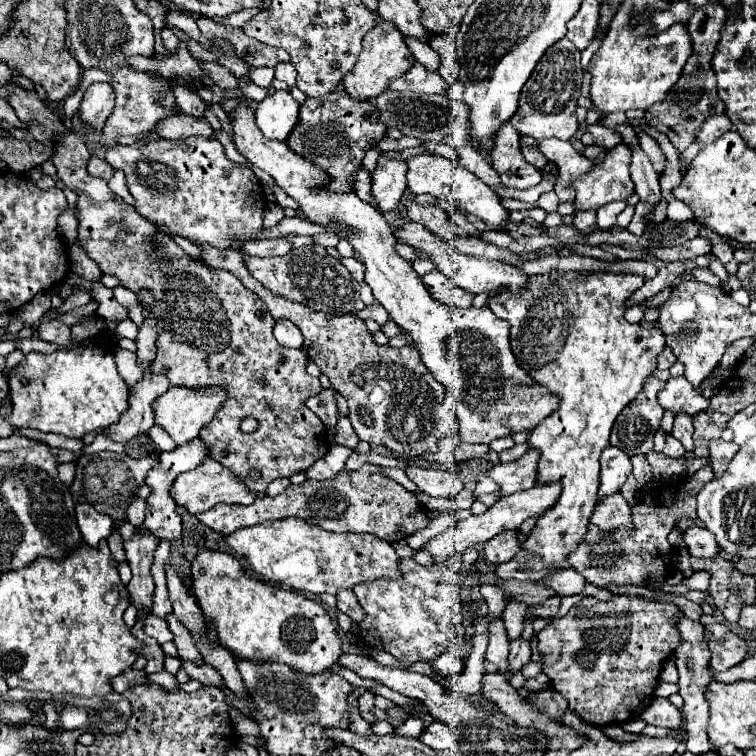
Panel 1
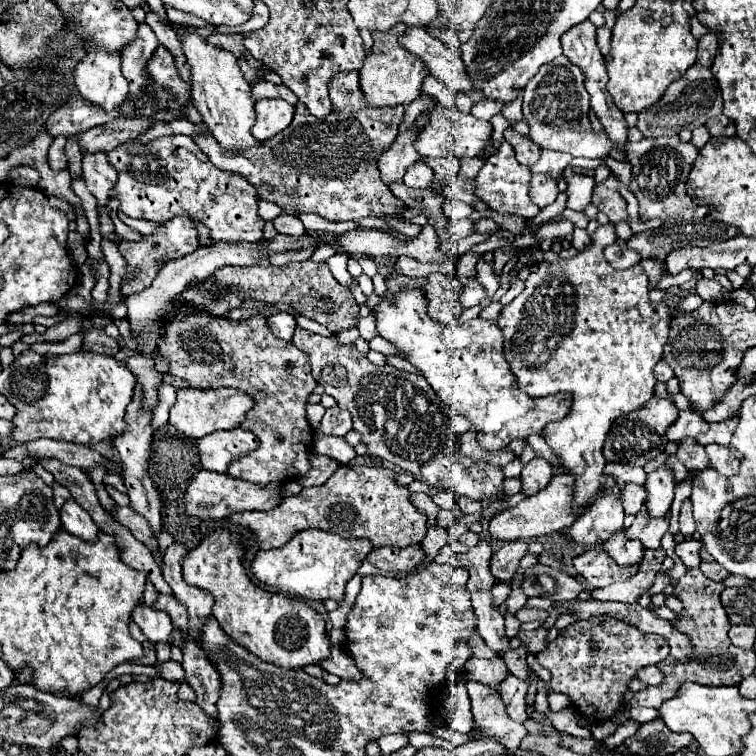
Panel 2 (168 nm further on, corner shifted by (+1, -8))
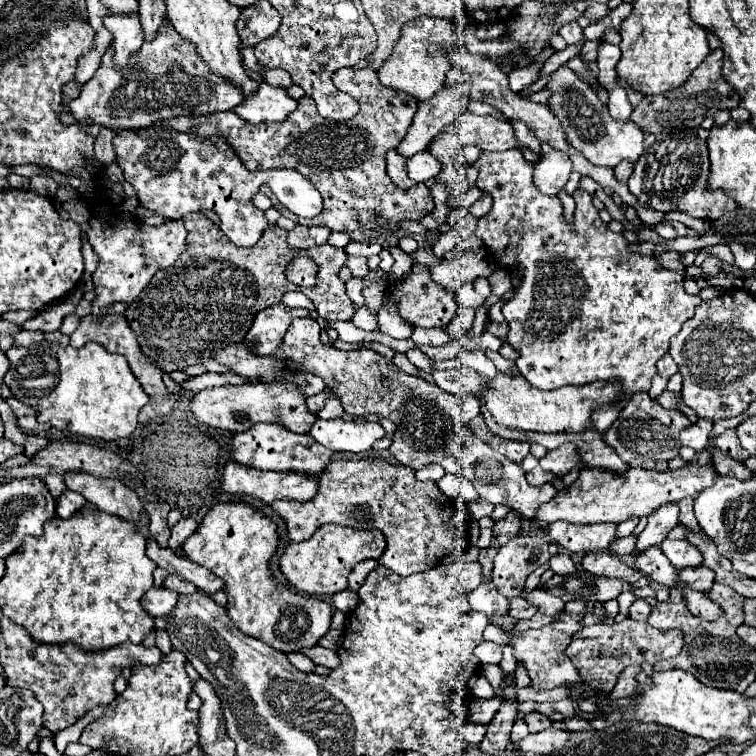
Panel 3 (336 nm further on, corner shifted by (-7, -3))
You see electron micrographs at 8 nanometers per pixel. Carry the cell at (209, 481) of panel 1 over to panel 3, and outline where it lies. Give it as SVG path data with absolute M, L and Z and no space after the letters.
M229 461L221 477L221 489L233 495L249 495L261 503L271 503L275 499L309 501L317 493L317 481L299 477L297 473L247 469Z

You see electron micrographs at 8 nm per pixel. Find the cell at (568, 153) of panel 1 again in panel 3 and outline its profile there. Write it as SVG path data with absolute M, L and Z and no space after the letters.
M519 149L483 153L475 165L479 167L477 187L493 197L493 207L489 215L479 219L475 235L483 239L495 263L523 269L523 285L515 291L515 297L503 305L503 315L509 323L507 341L519 353L515 365L533 387L545 391L591 381L619 381L623 385L623 397L605 403L591 413L593 429L599 435L605 435L629 403L631 395L637 391L649 391L651 379L657 375L655 363L669 351L669 339L693 317L701 297L685 293L683 277L663 269L655 257L631 253L625 237L613 233L609 225L603 225L599 211L591 203L593 197L585 189L575 191L575 219L565 223L561 219L561 201L535 189L533 165L525 161Z

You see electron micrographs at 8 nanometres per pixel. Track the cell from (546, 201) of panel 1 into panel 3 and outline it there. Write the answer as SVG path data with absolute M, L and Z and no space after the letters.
M551 151L541 155L539 163L533 169L533 183L545 195L557 195L565 189L567 179L571 175L571 161L565 153Z

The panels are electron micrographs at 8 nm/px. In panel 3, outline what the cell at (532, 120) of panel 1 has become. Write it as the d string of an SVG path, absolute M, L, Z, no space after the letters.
M567 63L547 75L545 89L551 93L551 97L547 99L547 107L559 119L565 131L567 143L575 147L579 153L583 153L593 165L615 167L623 159L629 159L629 161L639 159L639 155L643 153L643 131L631 121L623 123L623 121L611 119L607 107L599 103L591 85L579 79L579 75L573 69L569 69Z

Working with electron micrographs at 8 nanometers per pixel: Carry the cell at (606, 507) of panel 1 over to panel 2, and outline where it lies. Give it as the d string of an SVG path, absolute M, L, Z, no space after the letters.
M625 530L609 538L603 548L619 566L639 566L643 560L643 544L639 540L627 540Z

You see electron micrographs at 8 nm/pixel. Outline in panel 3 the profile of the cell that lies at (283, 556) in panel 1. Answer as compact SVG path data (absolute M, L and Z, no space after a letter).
M323 525L307 541L291 543L279 559L279 569L285 579L307 595L333 595L349 587L351 569L369 557L379 559L385 551L385 537L379 531L357 531L341 525Z

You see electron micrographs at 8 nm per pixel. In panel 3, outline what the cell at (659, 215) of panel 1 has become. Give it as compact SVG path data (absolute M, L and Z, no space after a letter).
M703 127L693 129L665 129L657 135L645 135L643 155L635 163L635 171L629 177L629 191L649 209L671 211L677 209L689 217L719 219L725 211L733 211L735 203L723 191L707 191L709 131Z

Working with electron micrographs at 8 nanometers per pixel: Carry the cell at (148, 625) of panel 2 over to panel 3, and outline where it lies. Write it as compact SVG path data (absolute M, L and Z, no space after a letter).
M153 587L143 595L141 605L153 617L155 629L167 629L167 625L173 623L171 615L177 605L177 599L179 599L179 595L175 595L173 591L167 591L163 587L161 589Z

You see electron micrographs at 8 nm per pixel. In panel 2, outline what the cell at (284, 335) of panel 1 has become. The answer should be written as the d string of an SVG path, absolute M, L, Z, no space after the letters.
M281 312L281 314L269 316L269 318L267 318L267 326L269 326L269 330L271 330L277 338L289 342L291 336L293 336L293 330L295 330L295 326L297 326L297 322L295 322L295 316L293 316L293 314Z

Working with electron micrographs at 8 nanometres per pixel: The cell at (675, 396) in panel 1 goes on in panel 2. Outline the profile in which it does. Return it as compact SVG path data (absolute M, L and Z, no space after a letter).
M685 410L685 412L679 412L679 418L669 426L665 436L667 436L669 442L681 444L683 438L687 438L687 436L695 438L697 434L703 434L707 430L709 430L709 424L703 420L701 414Z

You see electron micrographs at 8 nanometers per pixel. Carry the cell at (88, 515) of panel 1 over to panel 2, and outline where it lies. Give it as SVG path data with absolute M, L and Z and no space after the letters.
M69 498L61 506L59 518L63 518L63 530L67 530L69 534L73 534L85 542L93 542L97 538L97 532L99 532L97 524L73 498Z

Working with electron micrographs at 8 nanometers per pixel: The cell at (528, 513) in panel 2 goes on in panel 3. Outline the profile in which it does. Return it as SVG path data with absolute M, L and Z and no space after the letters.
M695 461L687 463L683 469L665 471L665 473L631 467L627 473L615 475L615 473L609 473L603 469L585 467L579 471L579 477L573 485L565 487L549 503L543 503L537 509L533 523L537 527L545 527L555 521L591 525L591 523L607 523L607 521L621 523L633 515L645 517L645 515L653 513L653 509L657 509L661 503L667 503L667 501L677 503L683 497L695 497L699 491L703 491L707 485L711 485L711 481L715 481L715 477L717 477L717 473L715 473L713 465L699 467Z

